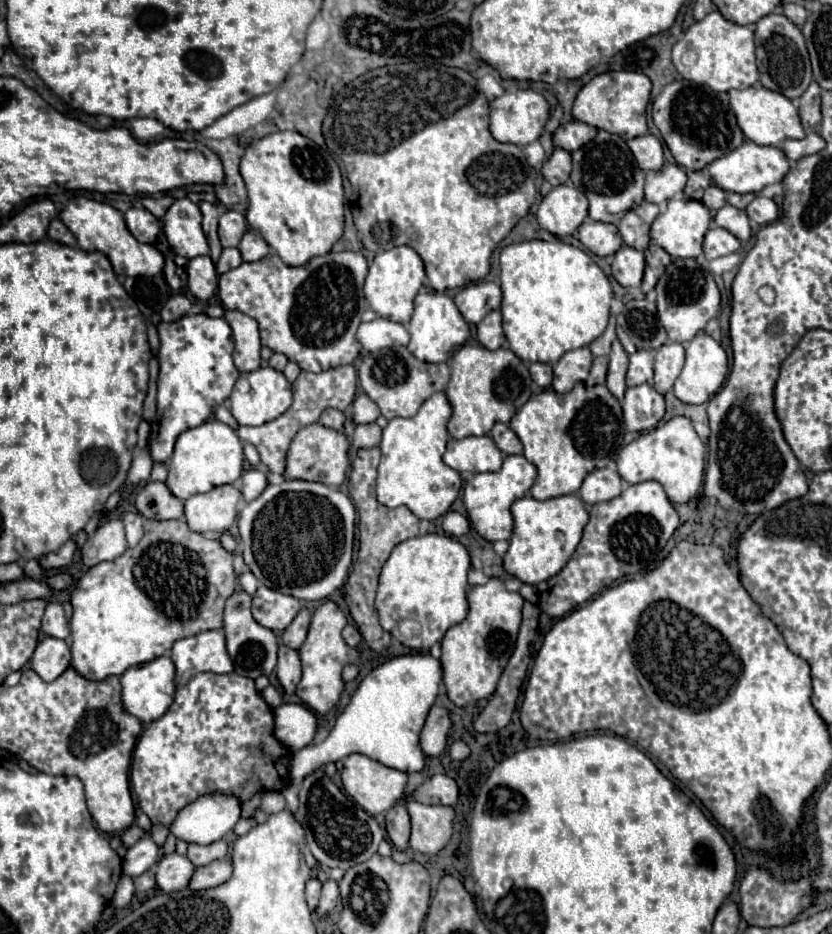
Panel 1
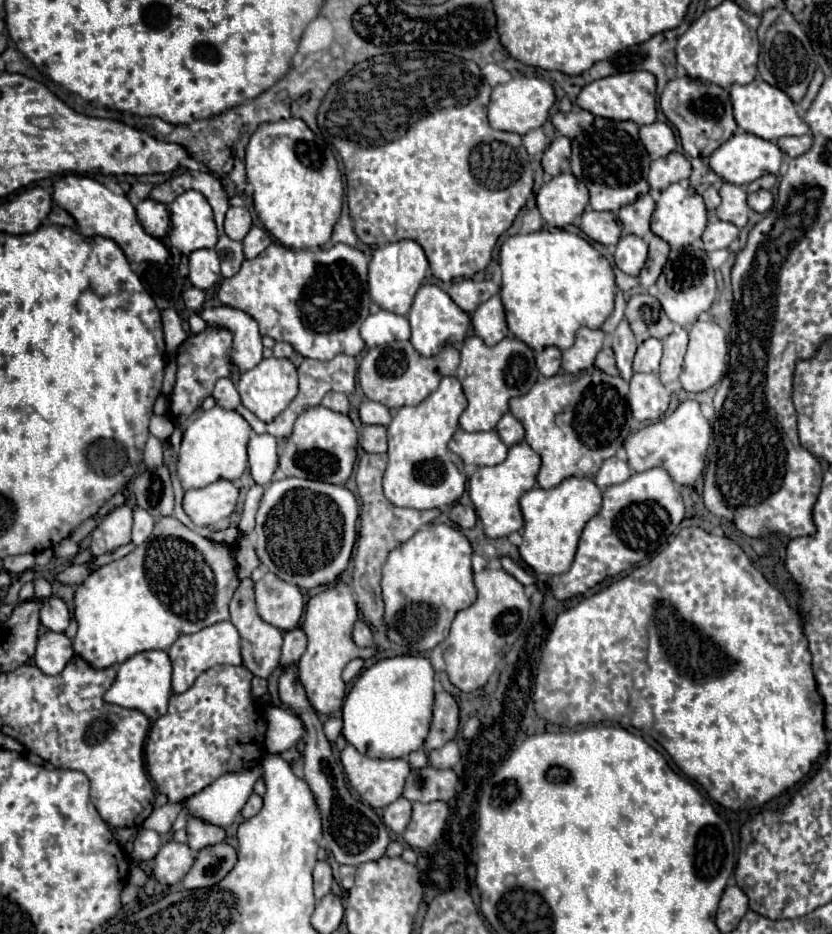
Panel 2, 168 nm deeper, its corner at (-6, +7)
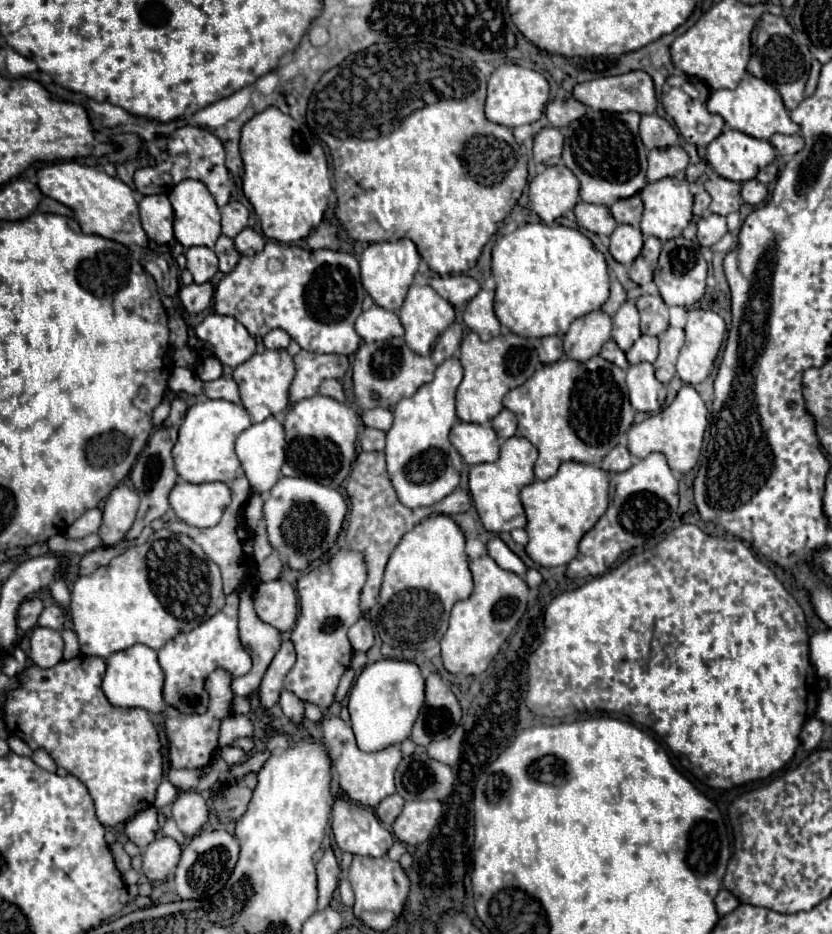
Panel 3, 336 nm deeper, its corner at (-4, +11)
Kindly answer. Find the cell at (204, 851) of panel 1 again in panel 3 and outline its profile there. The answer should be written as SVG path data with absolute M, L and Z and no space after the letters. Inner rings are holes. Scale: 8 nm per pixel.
M180 792L172 804L172 814L186 838L194 838L210 818L206 800L198 792Z

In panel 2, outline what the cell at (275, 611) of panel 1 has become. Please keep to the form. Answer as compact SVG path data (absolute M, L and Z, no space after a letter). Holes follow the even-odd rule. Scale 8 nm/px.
M268 572L256 582L258 614L264 622L288 632L298 626L304 612L304 600L294 584L284 584L276 574Z

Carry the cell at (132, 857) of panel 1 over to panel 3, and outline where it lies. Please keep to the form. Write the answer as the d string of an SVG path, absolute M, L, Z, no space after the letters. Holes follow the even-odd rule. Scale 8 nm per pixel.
M148 808L146 812L138 812L138 816L134 816L134 820L126 822L128 838L140 848L146 848L156 838L158 828L160 826L158 826L156 808Z

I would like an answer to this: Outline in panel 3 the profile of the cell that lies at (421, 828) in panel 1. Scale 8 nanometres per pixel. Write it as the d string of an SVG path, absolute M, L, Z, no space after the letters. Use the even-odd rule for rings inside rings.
M410 800L404 804L392 830L400 842L416 846L430 838L440 816L442 804L438 800Z

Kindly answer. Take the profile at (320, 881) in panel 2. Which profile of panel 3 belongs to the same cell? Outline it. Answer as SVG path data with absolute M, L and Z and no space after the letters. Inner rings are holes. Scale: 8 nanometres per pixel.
M332 850L324 852L322 860L316 864L316 874L318 874L318 910L322 910L330 904L330 898L338 886L340 876L340 866Z

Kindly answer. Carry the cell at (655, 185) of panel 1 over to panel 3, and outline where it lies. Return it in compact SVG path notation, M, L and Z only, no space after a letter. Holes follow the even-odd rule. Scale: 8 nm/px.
M670 146L664 150L648 152L648 182L676 176L688 166L688 154L680 146Z

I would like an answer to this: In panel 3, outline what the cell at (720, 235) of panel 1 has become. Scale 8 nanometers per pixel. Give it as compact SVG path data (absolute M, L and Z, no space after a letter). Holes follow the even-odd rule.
M706 214L698 220L698 242L702 246L714 246L724 234L728 232L726 228L726 218L718 214Z

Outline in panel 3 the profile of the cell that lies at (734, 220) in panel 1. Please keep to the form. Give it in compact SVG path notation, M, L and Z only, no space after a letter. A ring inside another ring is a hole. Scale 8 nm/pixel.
M712 176L706 182L706 190L712 196L712 204L710 204L710 212L720 214L720 216L728 216L730 212L738 212L740 210L740 184L726 180L722 176Z

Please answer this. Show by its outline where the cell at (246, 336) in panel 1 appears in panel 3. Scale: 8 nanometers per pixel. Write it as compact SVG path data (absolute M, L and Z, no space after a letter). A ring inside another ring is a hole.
M208 314L196 326L196 336L212 344L216 358L230 368L244 364L256 352L254 336L232 316Z

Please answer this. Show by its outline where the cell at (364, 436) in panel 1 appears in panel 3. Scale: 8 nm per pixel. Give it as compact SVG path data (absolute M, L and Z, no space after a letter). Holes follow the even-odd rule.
M364 428L358 436L360 446L364 452L372 452L372 450L384 450L386 444L386 434L382 430L376 428Z

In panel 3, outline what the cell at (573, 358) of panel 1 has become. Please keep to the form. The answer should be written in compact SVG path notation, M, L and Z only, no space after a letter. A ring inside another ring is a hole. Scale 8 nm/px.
M602 310L590 312L572 322L564 336L564 354L570 360L586 362L596 356L606 340L610 340L612 320Z

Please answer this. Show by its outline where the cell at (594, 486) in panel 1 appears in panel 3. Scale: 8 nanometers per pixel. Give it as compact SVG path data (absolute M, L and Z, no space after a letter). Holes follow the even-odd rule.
M616 446L604 460L602 460L602 470L610 472L610 474L618 474L618 472L624 472L632 466L632 456L630 452L626 450L626 446Z

